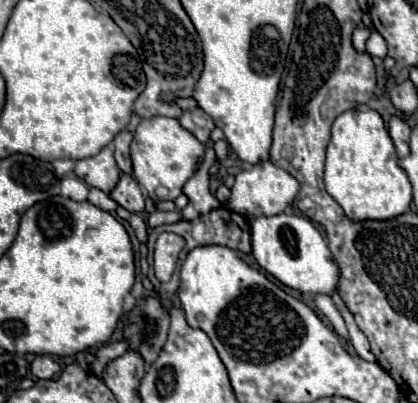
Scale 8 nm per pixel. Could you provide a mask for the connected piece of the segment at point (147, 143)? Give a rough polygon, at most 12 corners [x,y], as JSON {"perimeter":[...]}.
{"perimeter":[[169,117],[133,135],[133,179],[175,201],[203,145]]}

